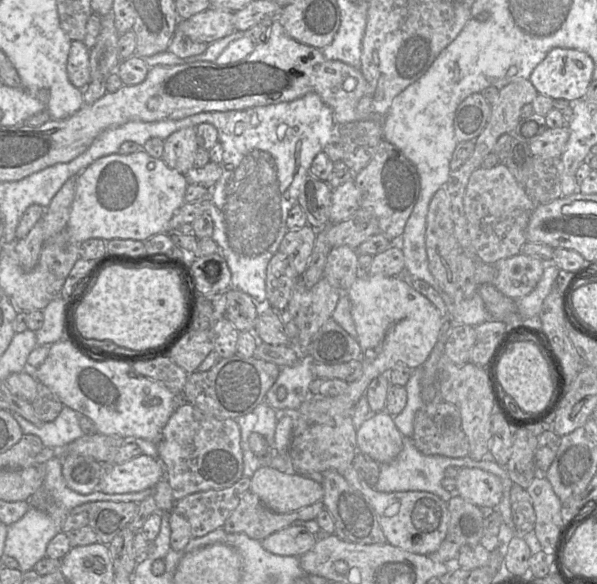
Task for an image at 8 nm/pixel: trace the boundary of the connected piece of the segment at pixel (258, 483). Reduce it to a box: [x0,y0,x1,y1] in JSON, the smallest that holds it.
[250,465,322,513]

